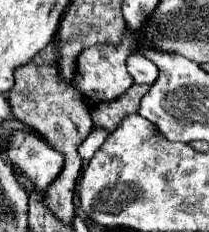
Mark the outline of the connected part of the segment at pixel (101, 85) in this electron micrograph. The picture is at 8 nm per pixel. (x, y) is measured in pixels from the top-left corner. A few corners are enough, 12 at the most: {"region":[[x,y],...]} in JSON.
{"region":[[129,33],[121,47],[97,45],[77,59],[73,85],[93,105],[123,95],[135,51]]}

